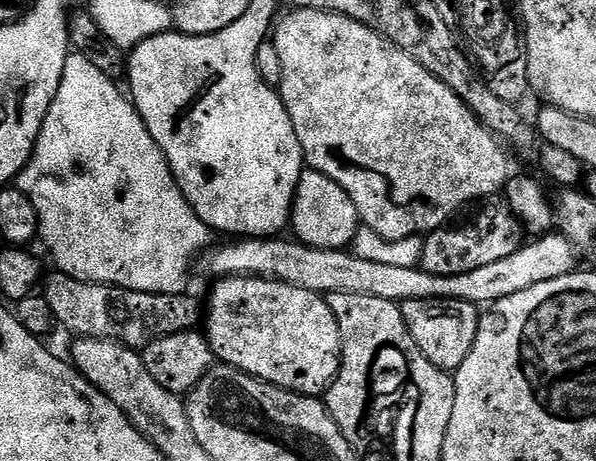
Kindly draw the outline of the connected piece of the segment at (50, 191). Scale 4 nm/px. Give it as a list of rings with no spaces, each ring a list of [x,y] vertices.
[[[81,56],[69,58],[64,64],[64,76],[60,80],[60,88],[48,108],[48,116],[42,125],[34,155],[30,158],[29,164],[18,175],[16,186],[17,189],[24,192],[24,196],[28,196],[28,200],[32,200],[32,208],[36,208],[36,216],[38,217],[40,242],[46,245],[47,252],[54,257],[54,262],[58,265],[55,267],[61,273],[72,276],[76,280],[99,282],[105,286],[119,286],[136,292],[181,294],[187,289],[186,277],[190,274],[190,265],[193,264],[194,257],[198,253],[201,255],[211,249],[212,231],[208,224],[204,224],[204,220],[200,220],[200,216],[196,216],[192,204],[188,204],[184,192],[178,187],[178,181],[174,178],[172,168],[168,164],[160,144],[156,144],[156,140],[152,140],[152,136],[148,132],[144,120],[138,115],[138,110],[134,107],[133,101],[123,91],[122,95],[118,91],[118,86],[119,83],[115,79],[104,76],[104,72],[100,72],[100,68],[96,68],[86,58]]]

